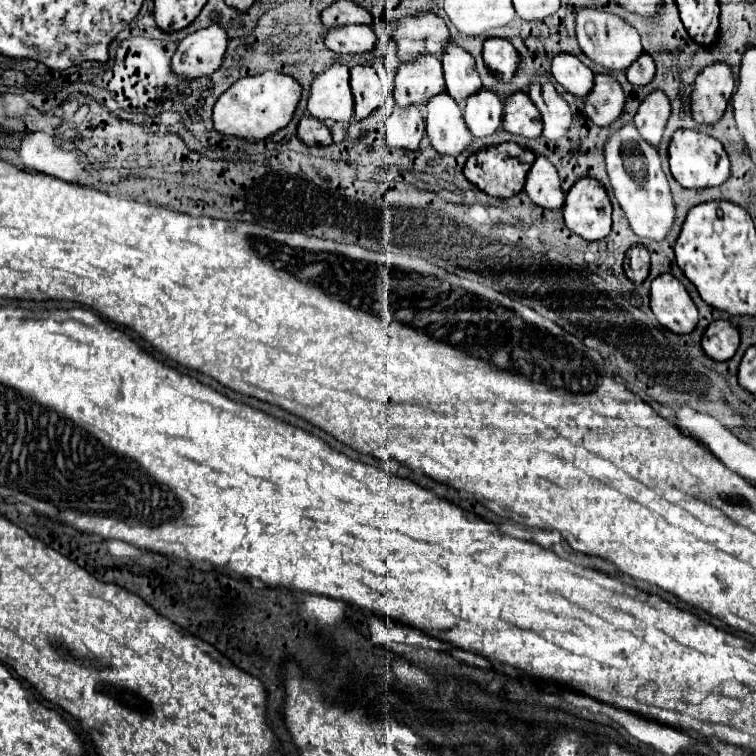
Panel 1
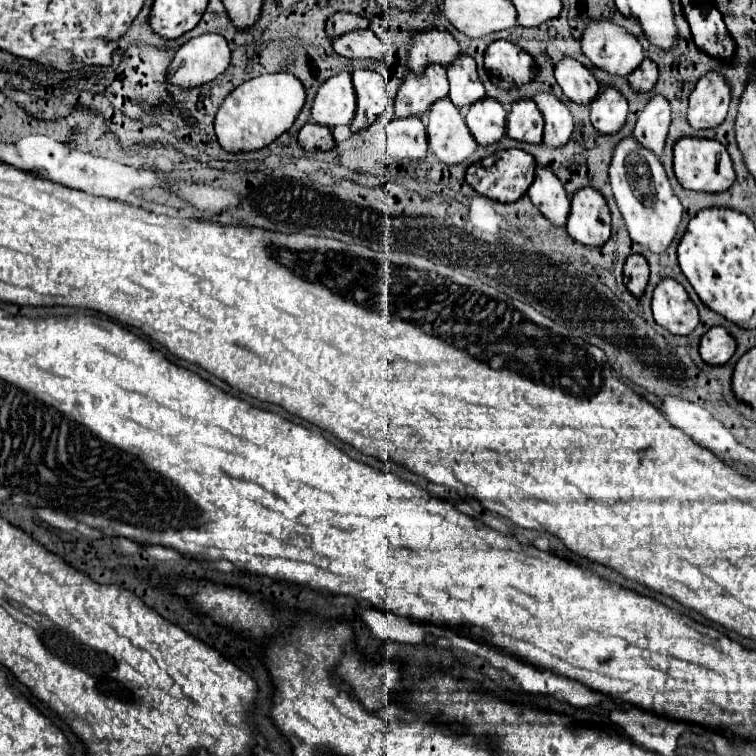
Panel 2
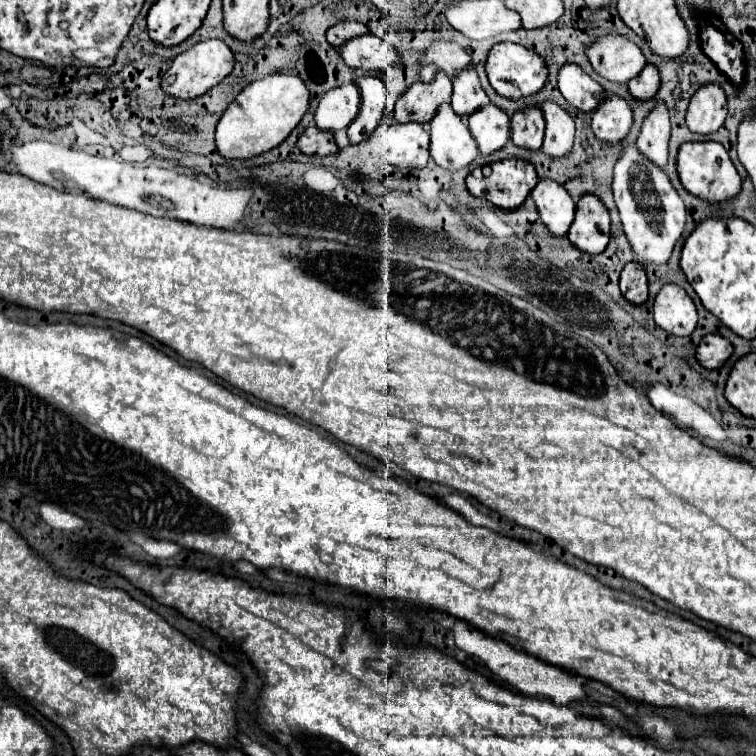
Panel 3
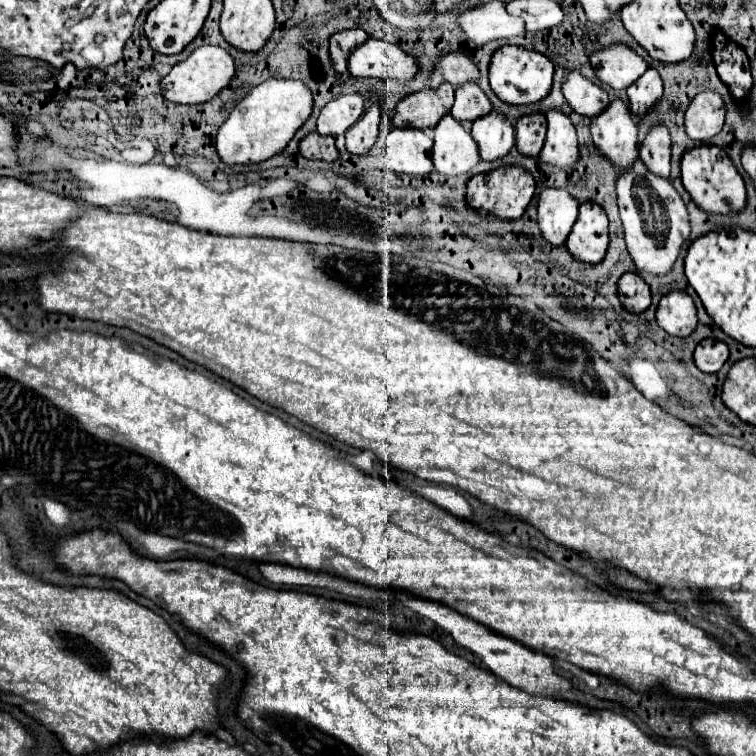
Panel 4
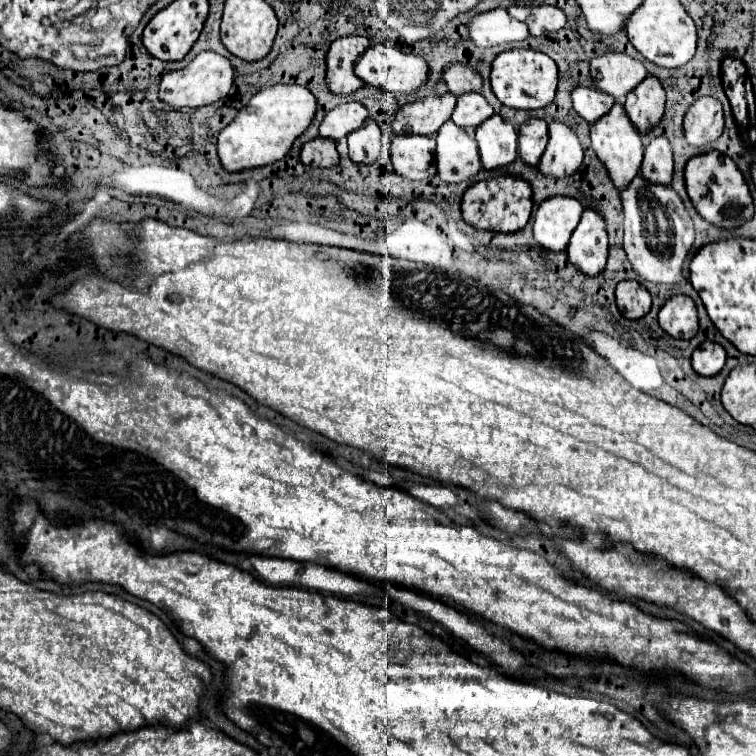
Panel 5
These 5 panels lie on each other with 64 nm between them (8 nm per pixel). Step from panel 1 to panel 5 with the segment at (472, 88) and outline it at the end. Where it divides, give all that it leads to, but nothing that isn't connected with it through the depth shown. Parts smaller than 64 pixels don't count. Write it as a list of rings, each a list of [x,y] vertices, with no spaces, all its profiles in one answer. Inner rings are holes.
[[[468,92],[464,96],[458,98],[452,120],[458,126],[478,126],[482,124],[486,118],[490,118],[494,114],[492,106],[486,102],[486,98],[480,92]]]

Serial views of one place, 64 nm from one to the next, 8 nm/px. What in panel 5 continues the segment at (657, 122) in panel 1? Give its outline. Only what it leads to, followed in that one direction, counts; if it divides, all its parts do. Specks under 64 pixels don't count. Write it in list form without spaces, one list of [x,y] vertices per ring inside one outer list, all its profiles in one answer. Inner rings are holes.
[[[656,136],[644,148],[644,160],[640,168],[642,176],[650,182],[670,184],[672,180],[672,148],[666,136]]]

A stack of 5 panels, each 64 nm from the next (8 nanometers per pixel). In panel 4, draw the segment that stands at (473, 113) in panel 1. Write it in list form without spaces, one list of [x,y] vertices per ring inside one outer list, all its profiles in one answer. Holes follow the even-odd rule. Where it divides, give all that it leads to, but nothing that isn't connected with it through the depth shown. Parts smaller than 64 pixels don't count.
[[[496,108],[472,122],[472,138],[480,148],[482,160],[496,160],[514,146],[514,124]]]

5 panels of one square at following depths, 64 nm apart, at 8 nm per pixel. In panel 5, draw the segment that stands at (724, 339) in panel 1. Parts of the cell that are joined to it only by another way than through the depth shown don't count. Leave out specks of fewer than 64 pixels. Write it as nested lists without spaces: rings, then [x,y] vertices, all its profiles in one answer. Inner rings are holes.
[[[712,340],[702,342],[692,354],[692,368],[702,376],[716,376],[722,370],[724,362],[726,350]]]

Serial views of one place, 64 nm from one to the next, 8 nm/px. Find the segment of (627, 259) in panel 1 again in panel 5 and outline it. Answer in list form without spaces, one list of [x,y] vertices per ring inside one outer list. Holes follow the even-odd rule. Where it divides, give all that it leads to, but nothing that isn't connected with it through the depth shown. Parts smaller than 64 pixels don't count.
[[[622,280],[616,288],[616,304],[624,318],[638,320],[650,312],[650,292],[636,280]]]

